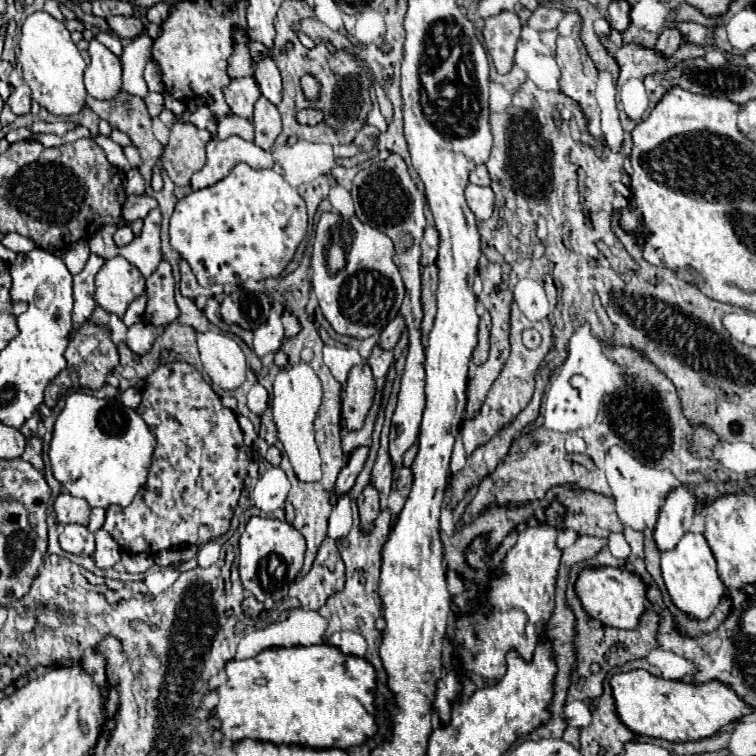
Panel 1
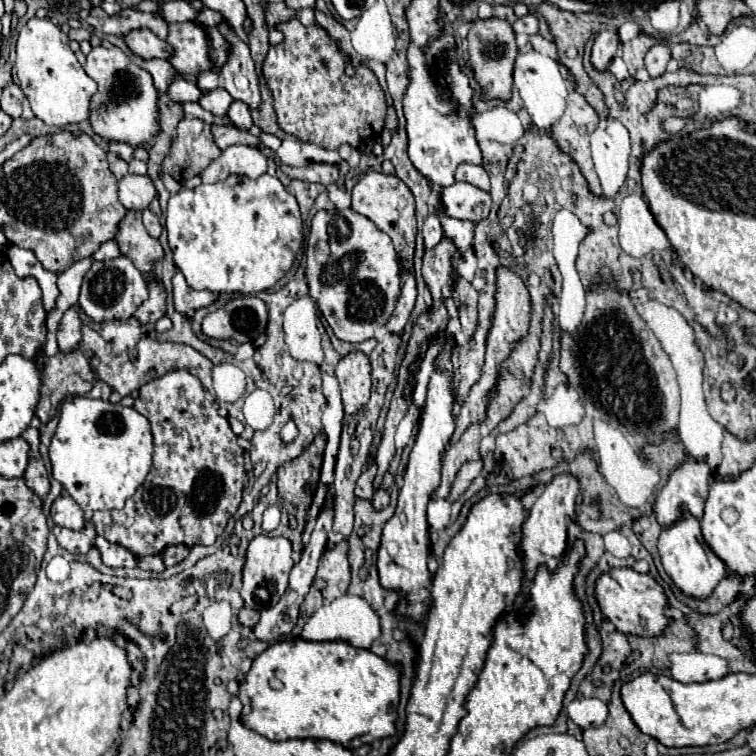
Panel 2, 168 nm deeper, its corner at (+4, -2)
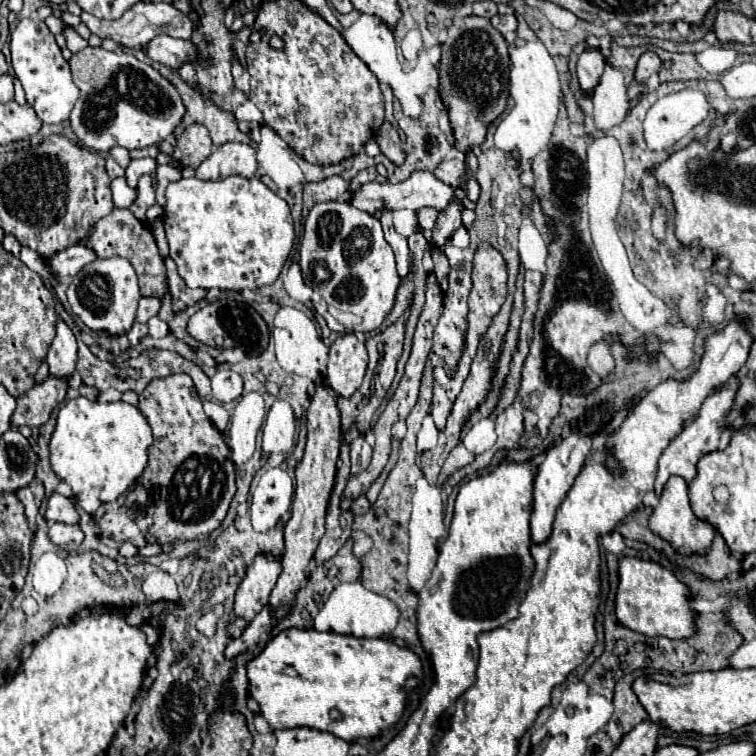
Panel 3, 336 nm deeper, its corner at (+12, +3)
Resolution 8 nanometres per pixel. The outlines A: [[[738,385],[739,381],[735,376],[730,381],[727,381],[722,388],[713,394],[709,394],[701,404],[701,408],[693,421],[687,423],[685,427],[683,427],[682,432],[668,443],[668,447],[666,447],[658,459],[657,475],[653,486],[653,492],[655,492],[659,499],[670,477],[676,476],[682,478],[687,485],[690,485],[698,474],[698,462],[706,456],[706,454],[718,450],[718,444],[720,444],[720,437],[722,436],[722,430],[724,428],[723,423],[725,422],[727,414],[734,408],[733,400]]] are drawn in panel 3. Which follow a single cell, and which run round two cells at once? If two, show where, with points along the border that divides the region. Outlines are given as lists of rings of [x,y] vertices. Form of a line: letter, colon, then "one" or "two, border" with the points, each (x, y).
A: one

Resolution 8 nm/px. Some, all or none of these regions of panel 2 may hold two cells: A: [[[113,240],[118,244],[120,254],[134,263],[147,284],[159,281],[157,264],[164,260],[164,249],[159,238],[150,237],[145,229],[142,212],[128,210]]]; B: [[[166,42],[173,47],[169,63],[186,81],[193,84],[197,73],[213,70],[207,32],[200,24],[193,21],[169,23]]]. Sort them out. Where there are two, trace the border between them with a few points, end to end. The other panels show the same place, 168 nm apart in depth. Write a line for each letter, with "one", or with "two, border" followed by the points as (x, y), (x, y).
A: one
B: one

